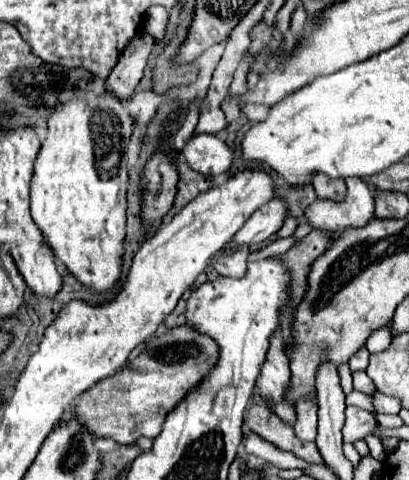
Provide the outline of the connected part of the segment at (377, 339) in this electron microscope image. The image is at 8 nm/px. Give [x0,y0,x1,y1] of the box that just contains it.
[366,325,392,353]

